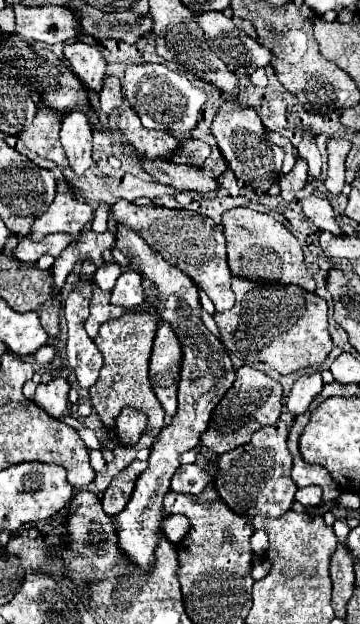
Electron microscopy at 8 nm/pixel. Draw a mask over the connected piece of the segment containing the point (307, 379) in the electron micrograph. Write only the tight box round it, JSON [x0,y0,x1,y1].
[285,374,323,416]

